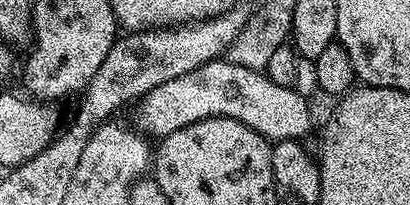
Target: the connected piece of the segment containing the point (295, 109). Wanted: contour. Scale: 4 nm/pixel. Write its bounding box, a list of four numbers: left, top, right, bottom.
[135,59,313,143]

